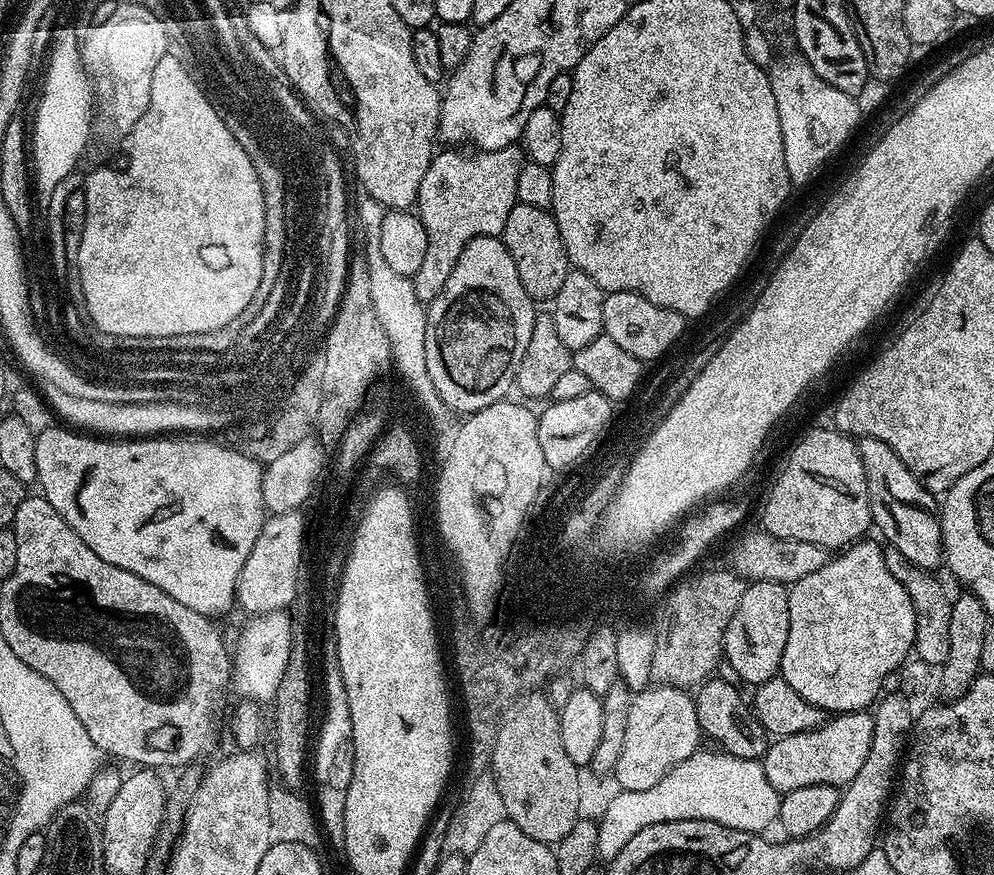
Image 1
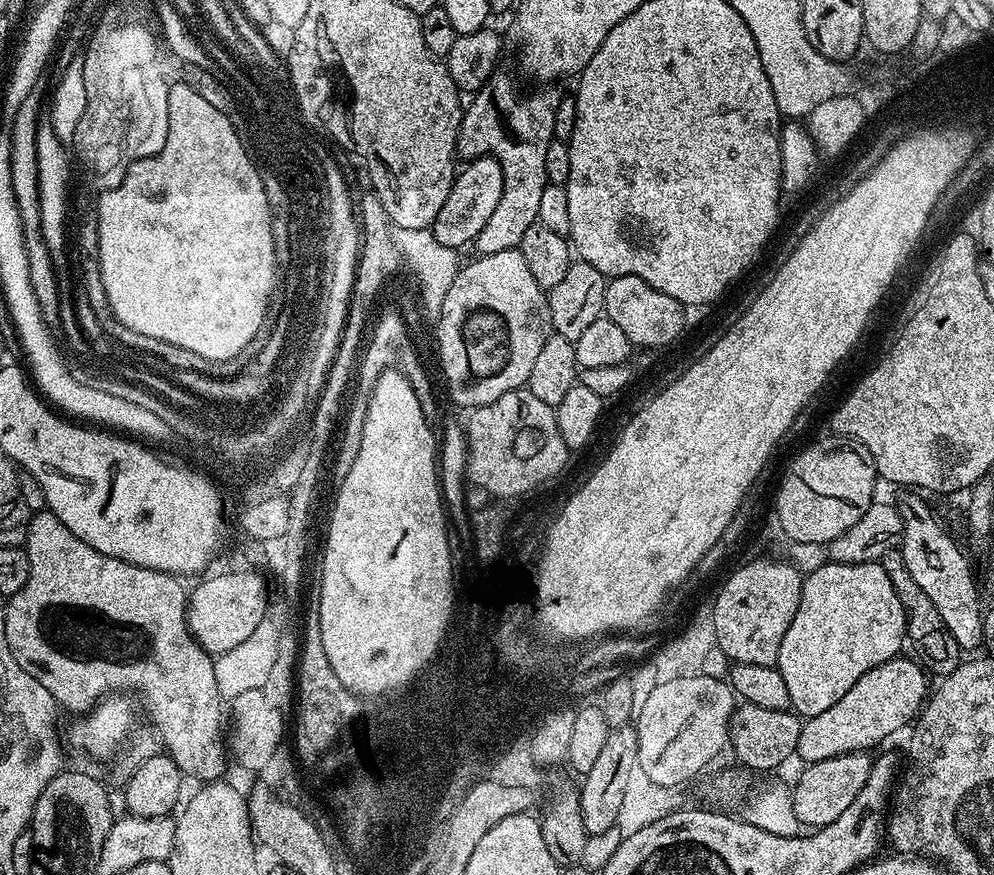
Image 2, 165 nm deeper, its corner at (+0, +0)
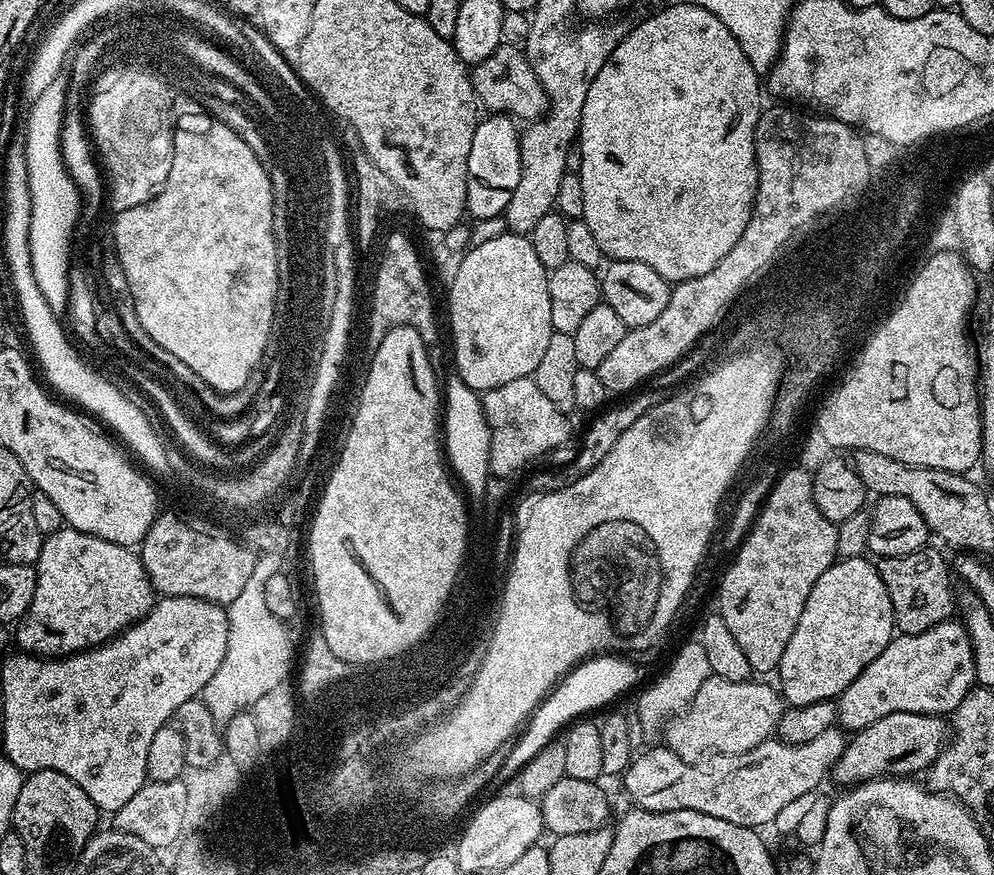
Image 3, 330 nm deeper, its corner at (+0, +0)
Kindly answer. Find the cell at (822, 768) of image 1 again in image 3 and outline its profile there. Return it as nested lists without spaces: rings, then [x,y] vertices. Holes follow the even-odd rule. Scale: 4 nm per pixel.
[[[943,620],[922,634],[893,635],[886,650],[882,650],[836,700],[839,727],[855,734],[878,722],[878,718],[886,718],[886,714],[909,712],[947,717],[955,712],[976,684],[976,670],[972,639],[963,623],[954,621]]]

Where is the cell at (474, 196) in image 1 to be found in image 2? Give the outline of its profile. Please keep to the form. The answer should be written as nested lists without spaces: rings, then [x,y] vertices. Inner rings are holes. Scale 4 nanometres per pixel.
[[[489,82],[467,101],[456,139],[456,155],[460,158],[493,156],[502,168],[502,198],[494,214],[490,214],[482,234],[474,242],[481,256],[498,254],[498,250],[519,248],[526,230],[538,221],[538,205],[542,190],[548,185],[546,150],[554,136],[554,114],[562,97],[556,86],[540,86],[529,96],[519,96],[512,88],[499,88]]]

